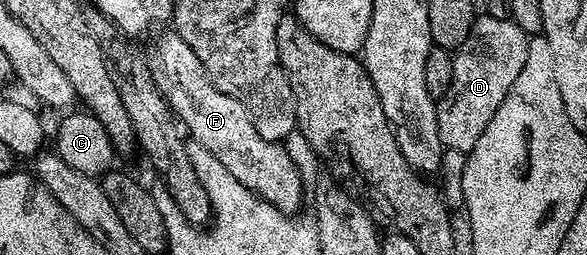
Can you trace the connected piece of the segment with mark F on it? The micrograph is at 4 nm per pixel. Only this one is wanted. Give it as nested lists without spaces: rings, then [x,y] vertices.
[[[168,31],[153,45],[153,57],[148,58],[149,69],[157,84],[157,90],[173,110],[176,120],[187,130],[188,136],[196,144],[209,151],[243,187],[247,188],[269,205],[274,205],[280,213],[296,214],[301,205],[301,172],[290,159],[284,144],[263,139],[255,131],[255,123],[249,113],[235,99],[219,91],[211,83],[205,68],[195,53],[176,31]]]

